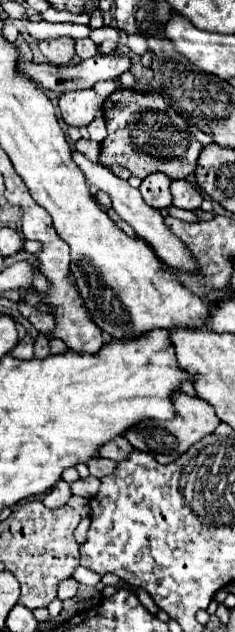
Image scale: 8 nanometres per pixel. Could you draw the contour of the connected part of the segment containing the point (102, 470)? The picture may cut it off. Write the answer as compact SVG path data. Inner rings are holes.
M89 458L87 466L89 466L91 476L101 478L101 476L107 476L109 472L115 472L117 464L113 460L105 460L105 458Z

